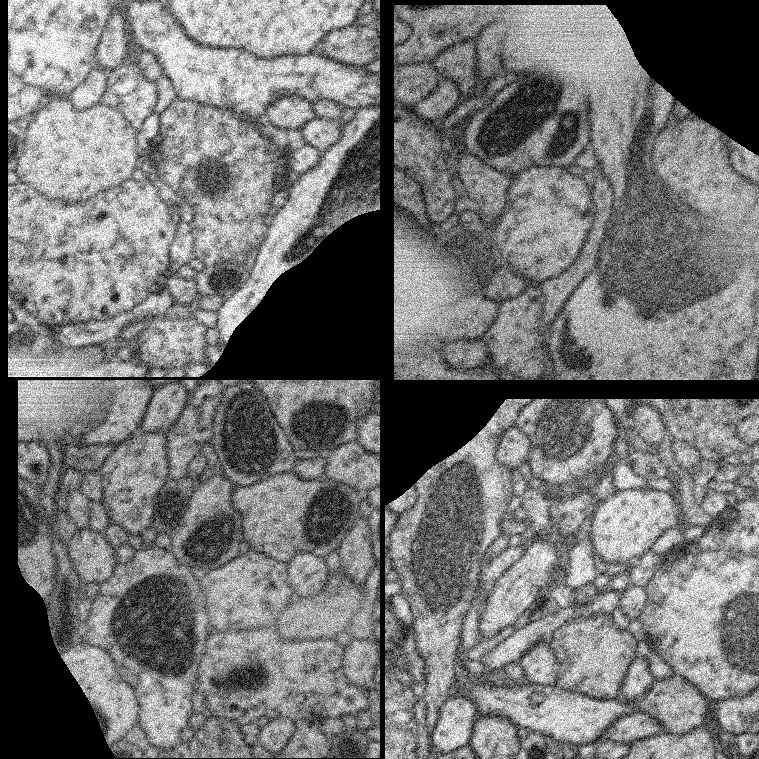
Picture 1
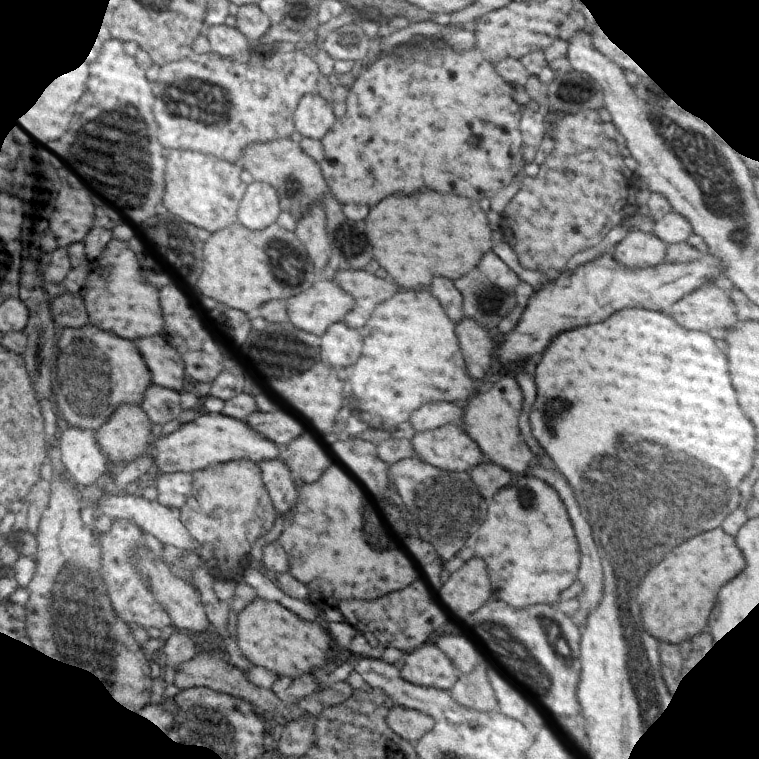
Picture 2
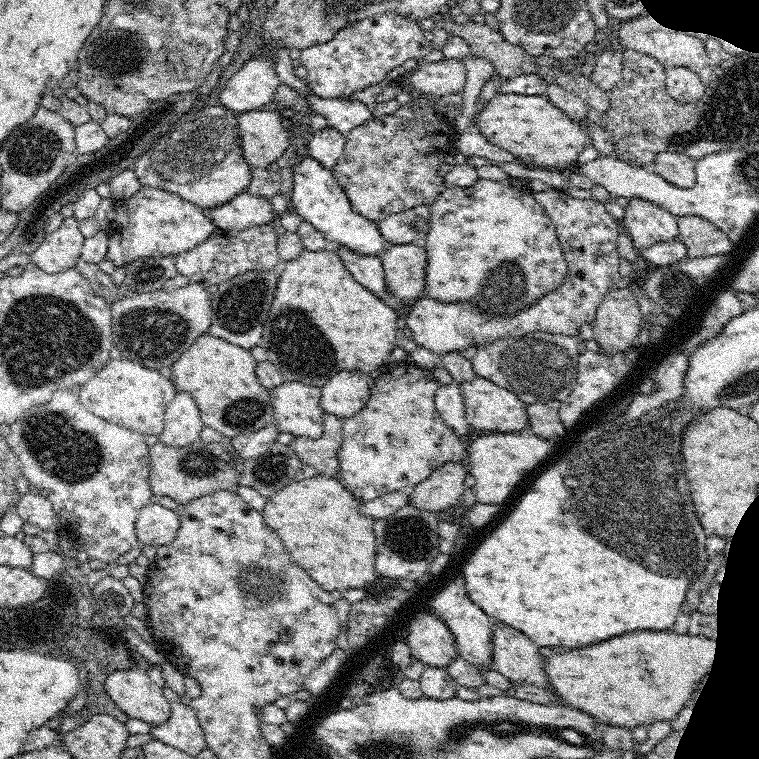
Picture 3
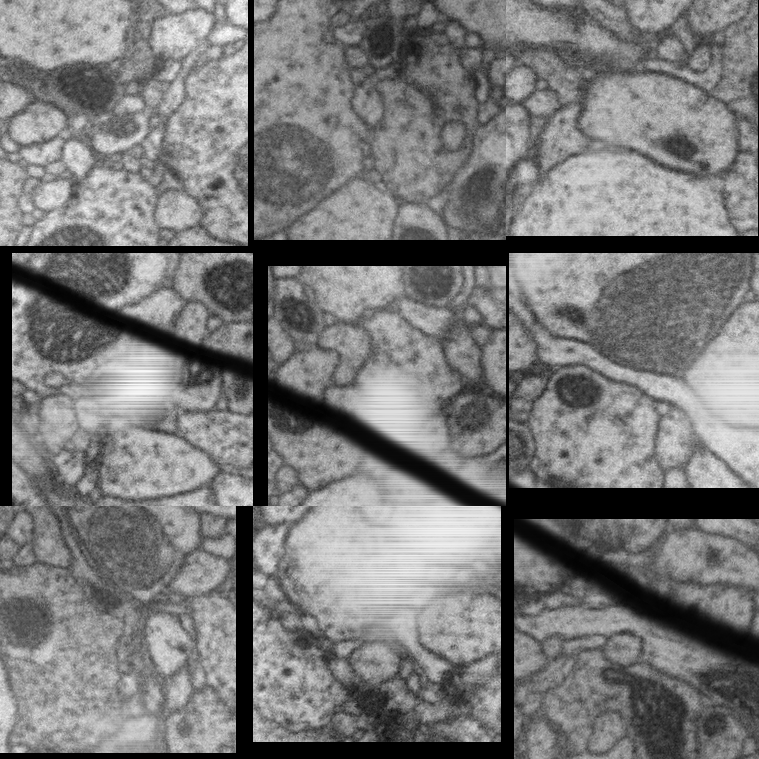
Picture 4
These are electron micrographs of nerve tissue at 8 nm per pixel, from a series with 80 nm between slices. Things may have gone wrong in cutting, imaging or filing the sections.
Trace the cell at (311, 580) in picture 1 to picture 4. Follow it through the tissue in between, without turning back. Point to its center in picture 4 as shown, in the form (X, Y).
(191, 326)

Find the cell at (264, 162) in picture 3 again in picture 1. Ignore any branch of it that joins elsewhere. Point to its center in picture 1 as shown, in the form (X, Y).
(494, 742)

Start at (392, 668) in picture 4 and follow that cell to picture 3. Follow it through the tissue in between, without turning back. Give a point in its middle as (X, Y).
(436, 78)

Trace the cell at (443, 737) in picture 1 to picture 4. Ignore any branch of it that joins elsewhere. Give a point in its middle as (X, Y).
(169, 646)

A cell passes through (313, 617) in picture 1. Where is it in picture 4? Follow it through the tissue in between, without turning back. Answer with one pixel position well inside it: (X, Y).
(237, 283)

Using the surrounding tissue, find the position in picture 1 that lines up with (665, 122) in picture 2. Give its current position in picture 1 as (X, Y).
(314, 238)

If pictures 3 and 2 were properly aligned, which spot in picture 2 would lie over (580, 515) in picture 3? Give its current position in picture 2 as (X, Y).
(624, 449)

